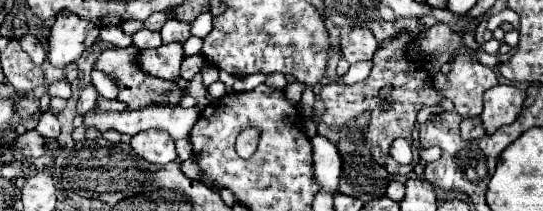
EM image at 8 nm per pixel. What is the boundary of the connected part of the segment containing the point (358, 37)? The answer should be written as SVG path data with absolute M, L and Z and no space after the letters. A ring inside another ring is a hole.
M351 28L349 34L341 38L341 56L349 62L361 62L361 60L371 60L375 50L377 50L377 40L369 28Z

